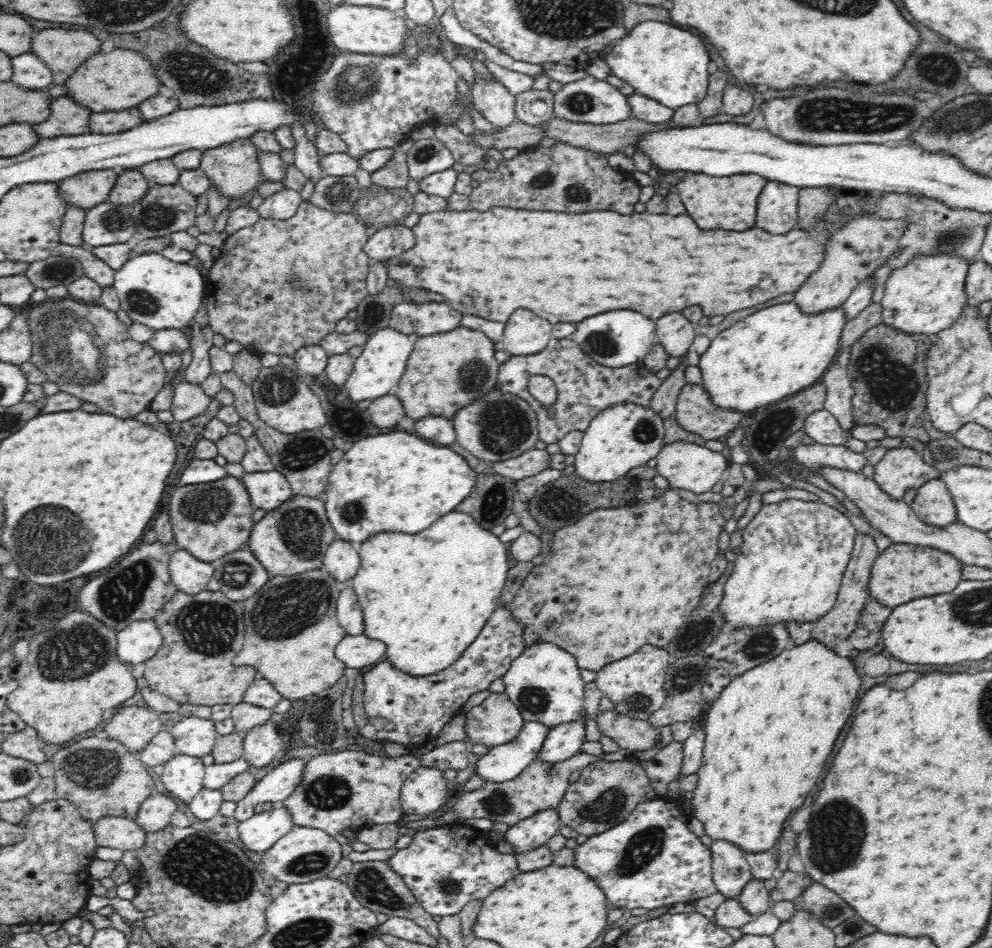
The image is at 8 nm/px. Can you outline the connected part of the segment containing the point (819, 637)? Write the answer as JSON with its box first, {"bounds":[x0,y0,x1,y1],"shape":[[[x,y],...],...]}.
{"bounds":[787,534,878,651],"shape":[[[866,534],[856,535],[853,553],[844,572],[834,606],[820,620],[811,623],[787,624],[788,635],[794,644],[801,645],[811,640],[820,641],[824,647],[834,651],[840,640],[847,639],[856,630],[864,604],[871,597],[868,591],[869,576],[878,555],[878,546],[874,543],[874,538]]]}

